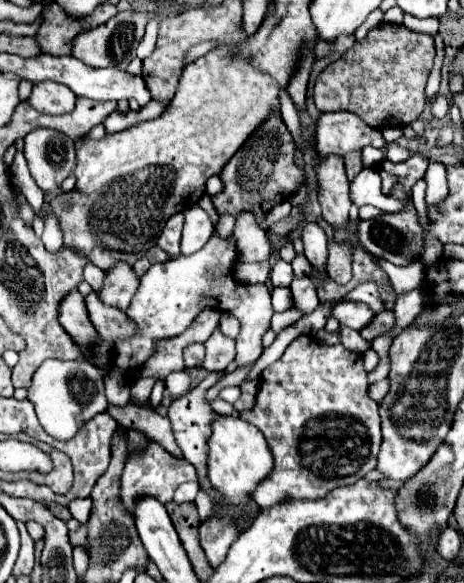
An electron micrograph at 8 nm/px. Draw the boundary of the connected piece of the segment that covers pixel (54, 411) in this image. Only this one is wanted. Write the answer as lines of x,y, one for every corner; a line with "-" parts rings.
46,359
32,377
32,385
28,387
28,401
34,405
36,415
40,415
40,425
48,431
48,435
54,435
54,439
58,441
74,437
84,421
90,421
94,415
104,413
108,409
102,371
80,359

